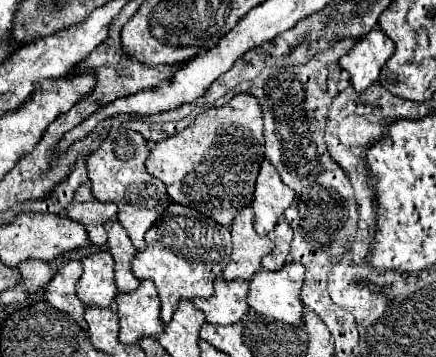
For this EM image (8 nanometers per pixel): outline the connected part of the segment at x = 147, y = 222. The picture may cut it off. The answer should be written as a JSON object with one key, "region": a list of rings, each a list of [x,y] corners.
{"region":[[[112,128],[110,134],[104,138],[102,146],[88,156],[88,176],[92,180],[92,192],[100,202],[116,202],[118,204],[118,222],[128,232],[132,244],[138,250],[146,250],[144,234],[154,226],[156,218],[164,214],[164,210],[172,204],[172,198],[166,192],[164,182],[148,174],[146,158],[150,150],[142,134],[130,128]]]}

